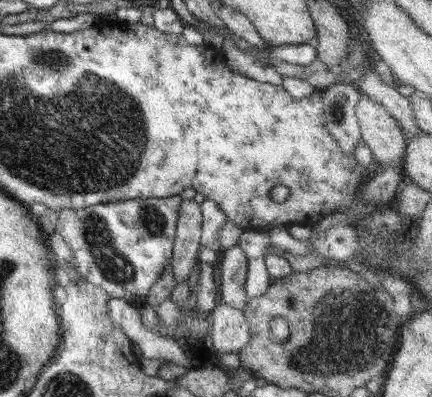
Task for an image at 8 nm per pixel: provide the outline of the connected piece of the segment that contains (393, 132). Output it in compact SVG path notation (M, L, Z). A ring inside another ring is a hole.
M364 94L357 103L355 116L359 121L361 139L369 145L374 159L381 163L382 167L402 166L407 145L399 121L383 105L372 101Z

